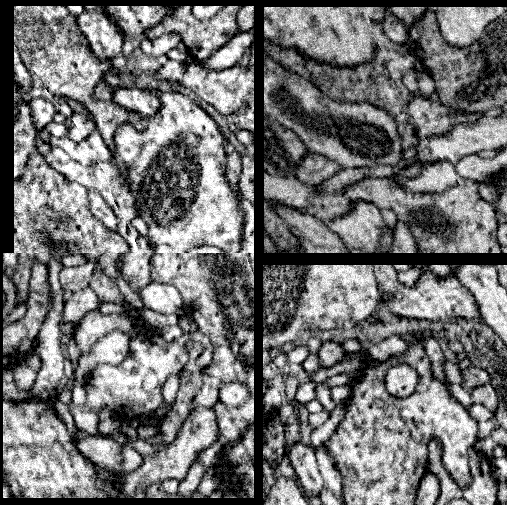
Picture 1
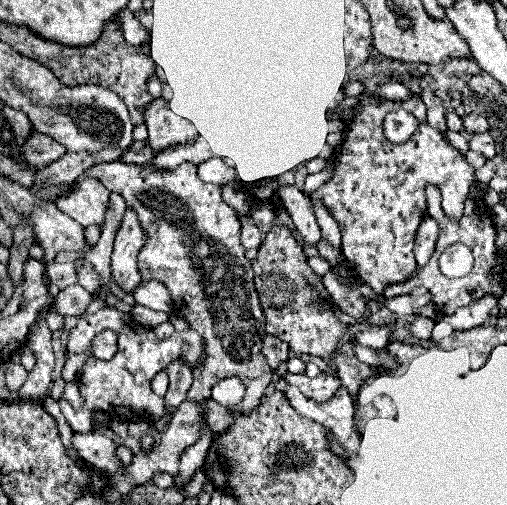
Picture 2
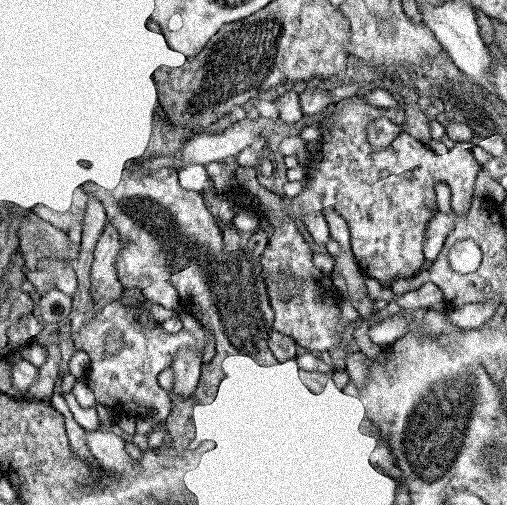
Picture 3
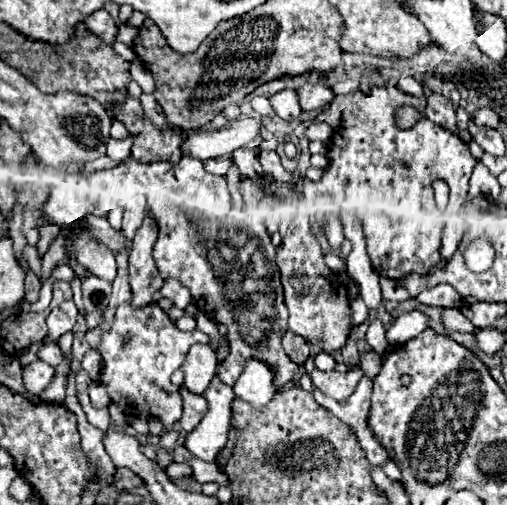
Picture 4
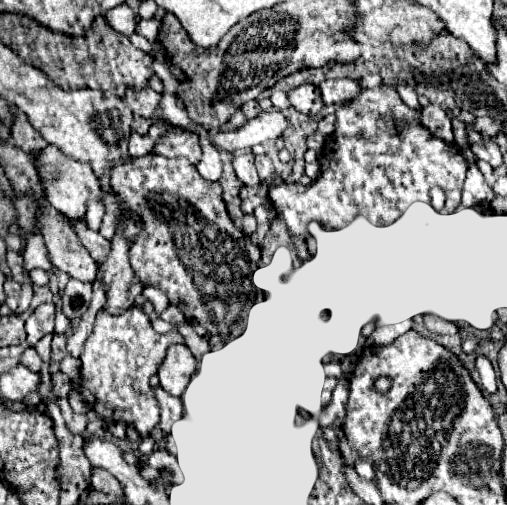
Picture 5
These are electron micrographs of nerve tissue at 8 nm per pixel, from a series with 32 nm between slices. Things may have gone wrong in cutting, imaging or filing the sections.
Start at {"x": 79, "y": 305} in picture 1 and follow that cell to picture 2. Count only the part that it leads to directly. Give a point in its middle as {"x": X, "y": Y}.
{"x": 74, "y": 301}

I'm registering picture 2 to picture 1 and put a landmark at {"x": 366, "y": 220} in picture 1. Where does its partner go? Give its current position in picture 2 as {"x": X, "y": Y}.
{"x": 97, "y": 202}

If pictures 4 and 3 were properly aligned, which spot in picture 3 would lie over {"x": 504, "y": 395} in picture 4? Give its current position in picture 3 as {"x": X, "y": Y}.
{"x": 502, "y": 391}

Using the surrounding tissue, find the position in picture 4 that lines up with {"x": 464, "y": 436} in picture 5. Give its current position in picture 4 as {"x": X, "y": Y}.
{"x": 485, "y": 432}

